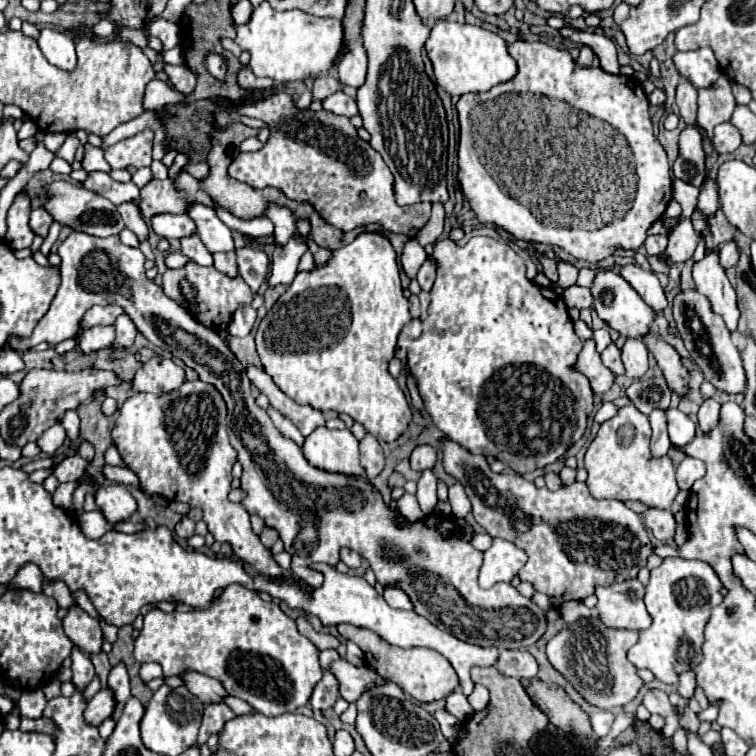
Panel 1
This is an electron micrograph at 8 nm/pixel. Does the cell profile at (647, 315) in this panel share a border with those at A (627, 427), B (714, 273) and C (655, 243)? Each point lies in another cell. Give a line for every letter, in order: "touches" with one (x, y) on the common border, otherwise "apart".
A: apart
B: apart
C: apart

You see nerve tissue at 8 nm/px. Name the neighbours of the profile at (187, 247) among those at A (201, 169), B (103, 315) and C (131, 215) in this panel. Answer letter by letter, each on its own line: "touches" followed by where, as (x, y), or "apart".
A: apart
B: apart
C: apart

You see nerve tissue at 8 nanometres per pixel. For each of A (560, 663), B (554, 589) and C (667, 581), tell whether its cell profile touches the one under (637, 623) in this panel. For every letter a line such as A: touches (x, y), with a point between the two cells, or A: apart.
A: touches (612, 628)
B: touches (612, 583)
C: touches (646, 611)

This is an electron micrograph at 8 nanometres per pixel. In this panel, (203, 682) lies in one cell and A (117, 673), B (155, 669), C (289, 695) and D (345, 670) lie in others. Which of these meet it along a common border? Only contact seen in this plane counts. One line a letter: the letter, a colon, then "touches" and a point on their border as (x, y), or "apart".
A: apart
B: apart
C: touches (206, 675)
D: apart

